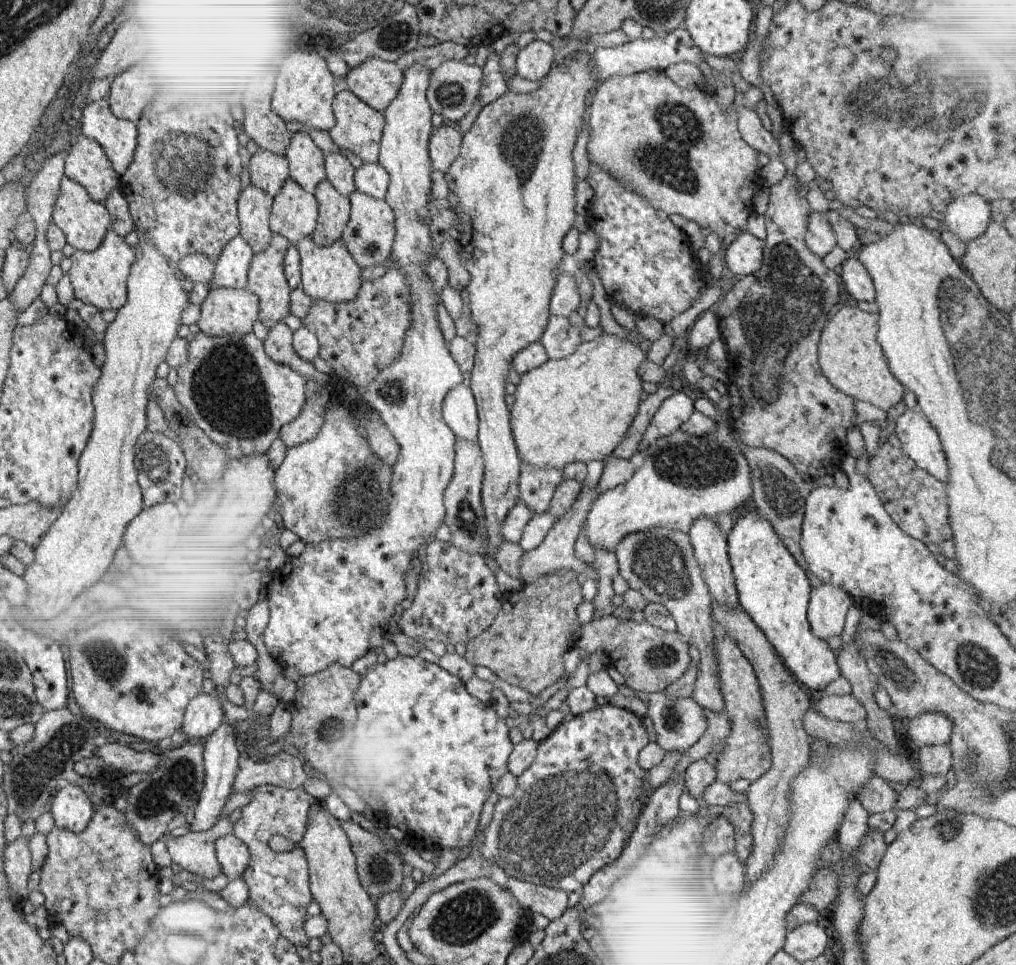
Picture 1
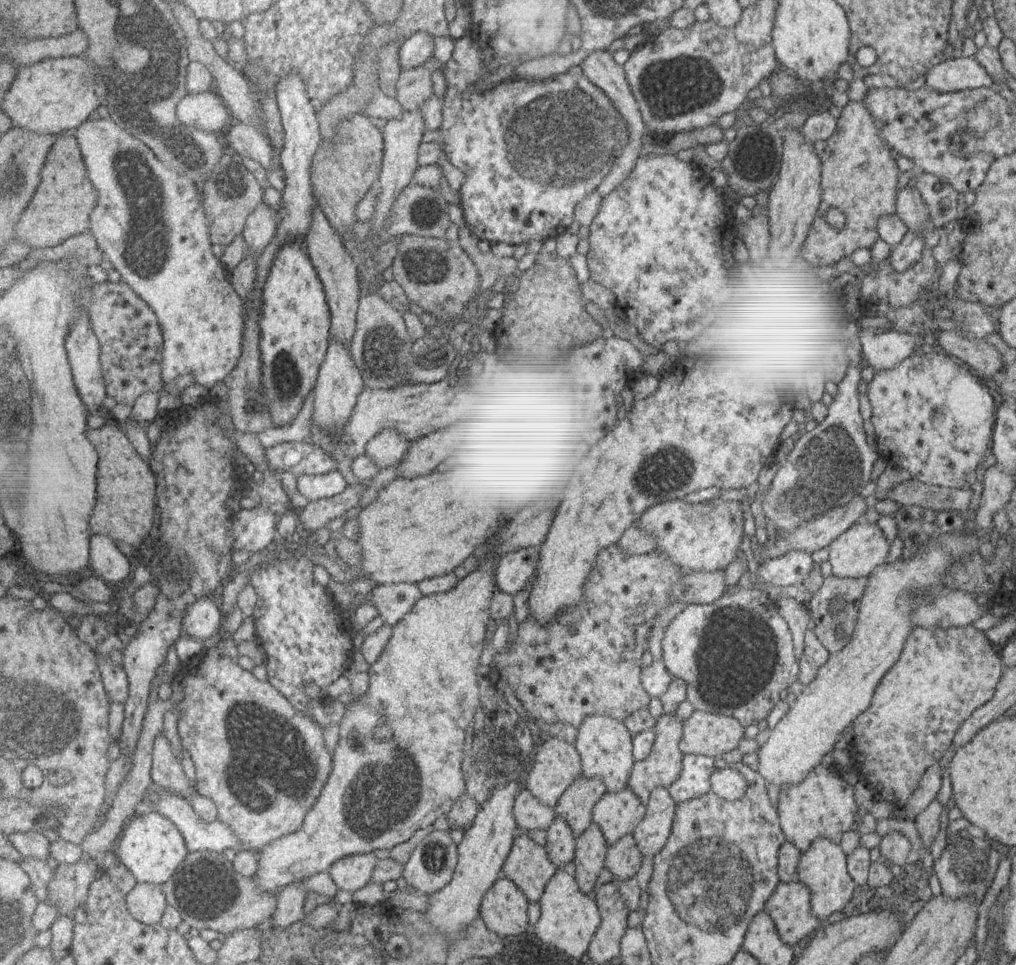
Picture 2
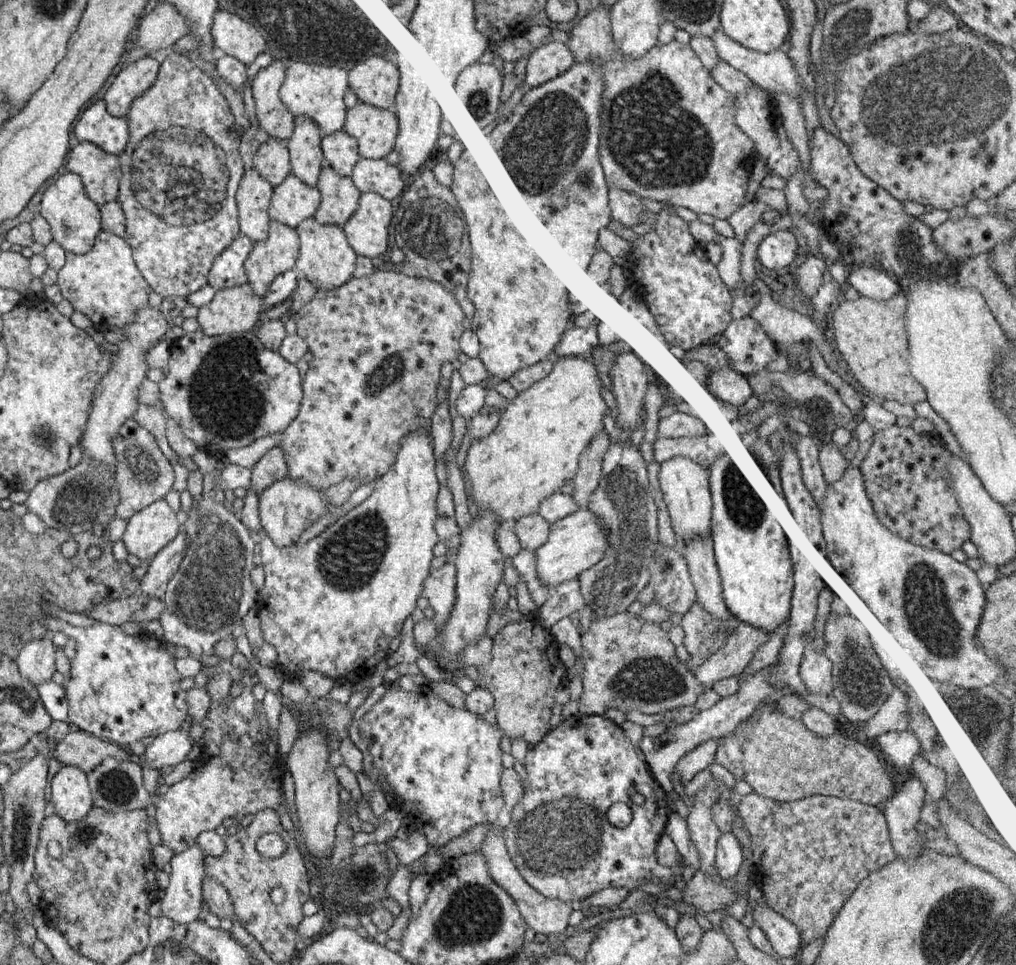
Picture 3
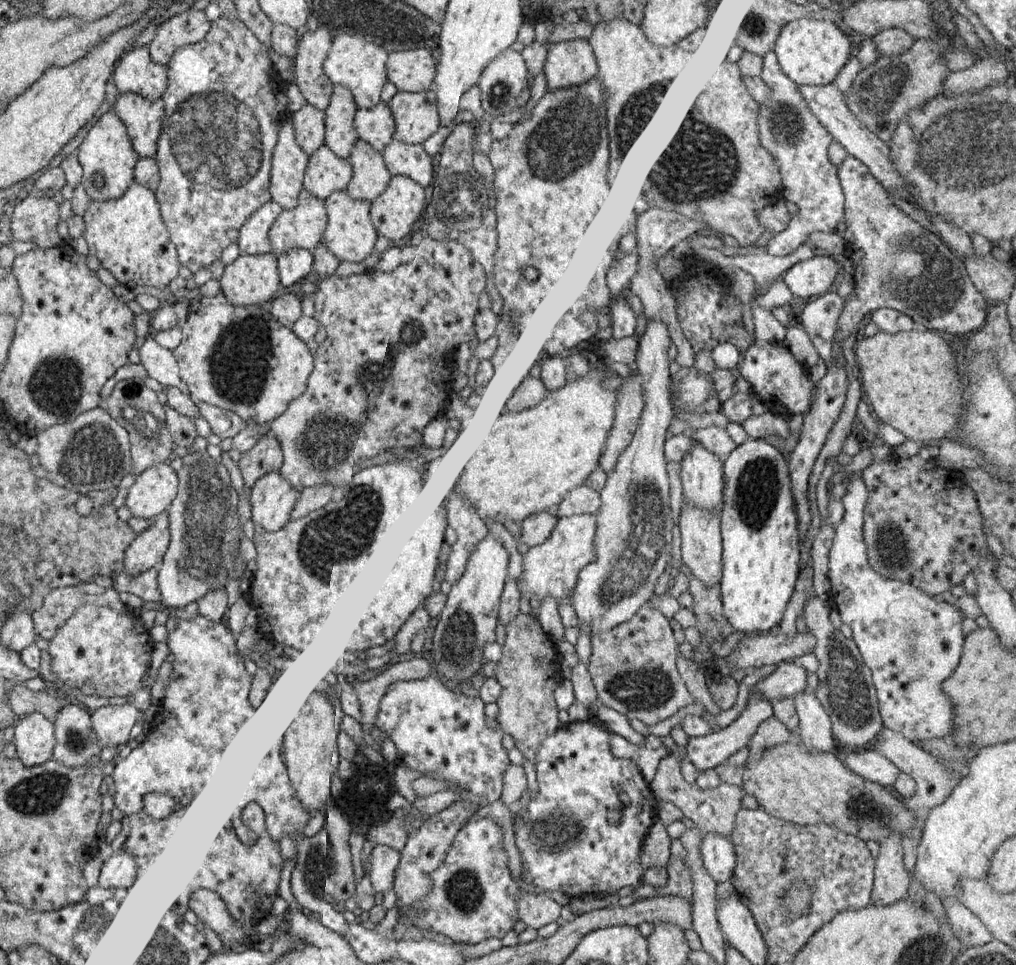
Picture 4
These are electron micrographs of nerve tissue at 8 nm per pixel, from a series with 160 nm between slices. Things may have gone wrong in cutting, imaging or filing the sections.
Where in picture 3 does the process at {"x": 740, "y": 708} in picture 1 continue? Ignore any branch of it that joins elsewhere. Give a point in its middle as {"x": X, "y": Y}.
{"x": 781, "y": 759}

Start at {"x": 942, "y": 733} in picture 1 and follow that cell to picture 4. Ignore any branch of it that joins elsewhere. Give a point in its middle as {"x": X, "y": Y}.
{"x": 872, "y": 766}

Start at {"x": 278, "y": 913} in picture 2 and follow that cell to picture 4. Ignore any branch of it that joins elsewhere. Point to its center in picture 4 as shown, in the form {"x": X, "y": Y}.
{"x": 694, "y": 147}

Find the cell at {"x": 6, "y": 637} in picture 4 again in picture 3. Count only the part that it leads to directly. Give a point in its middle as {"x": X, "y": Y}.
{"x": 36, "y": 662}

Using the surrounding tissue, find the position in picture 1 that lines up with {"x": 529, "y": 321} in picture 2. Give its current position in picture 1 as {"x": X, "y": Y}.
{"x": 539, "y": 642}

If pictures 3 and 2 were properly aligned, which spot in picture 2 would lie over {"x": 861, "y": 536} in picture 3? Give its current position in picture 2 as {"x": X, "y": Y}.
{"x": 194, "y": 318}

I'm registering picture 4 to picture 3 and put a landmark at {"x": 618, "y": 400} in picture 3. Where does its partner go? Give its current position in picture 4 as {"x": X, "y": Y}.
{"x": 648, "y": 403}

